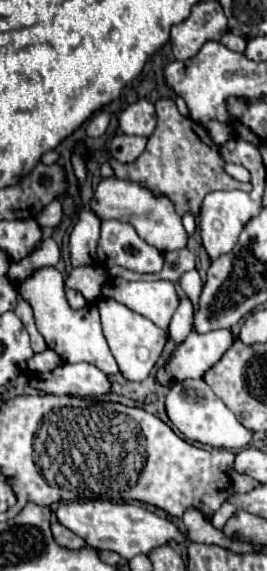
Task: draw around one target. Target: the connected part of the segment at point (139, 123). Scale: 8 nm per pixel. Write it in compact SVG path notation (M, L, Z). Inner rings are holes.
M147 98L129 104L119 116L119 128L131 136L149 136L155 130L155 124L155 106Z

